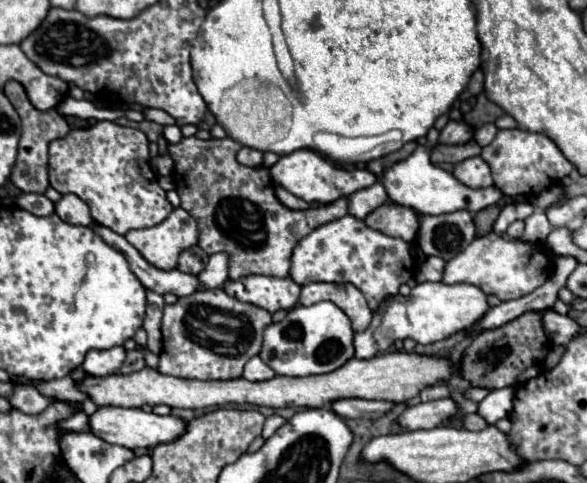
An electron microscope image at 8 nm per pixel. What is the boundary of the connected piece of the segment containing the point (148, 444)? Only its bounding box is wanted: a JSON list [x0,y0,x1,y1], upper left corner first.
[89,407,187,449]

